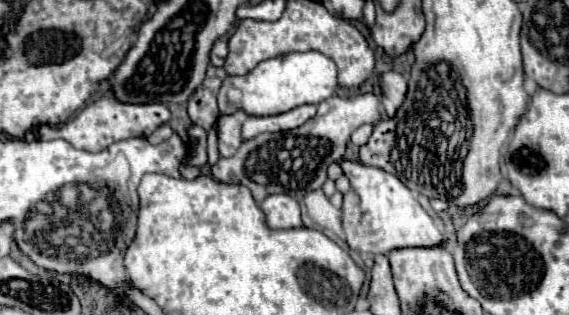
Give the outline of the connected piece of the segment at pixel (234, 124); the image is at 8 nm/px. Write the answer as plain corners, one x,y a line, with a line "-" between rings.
235,111
231,115
219,115
215,121
219,137
219,157
231,157
241,145
241,125
249,115
245,111

